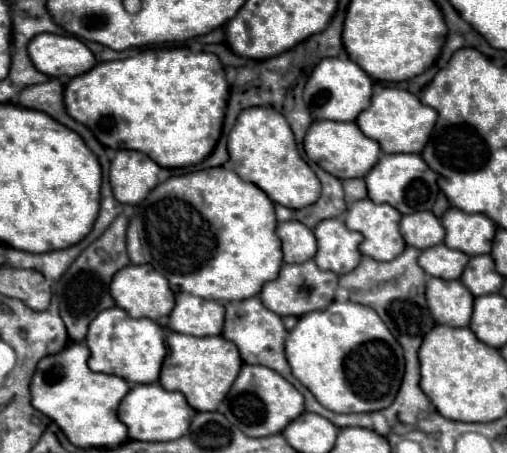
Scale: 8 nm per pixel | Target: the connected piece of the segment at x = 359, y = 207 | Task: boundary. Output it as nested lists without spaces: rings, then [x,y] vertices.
[[[369,198],[357,200],[347,208],[345,224],[349,230],[361,232],[361,254],[389,262],[405,250],[405,240],[399,234],[401,214],[389,204],[375,204]]]

